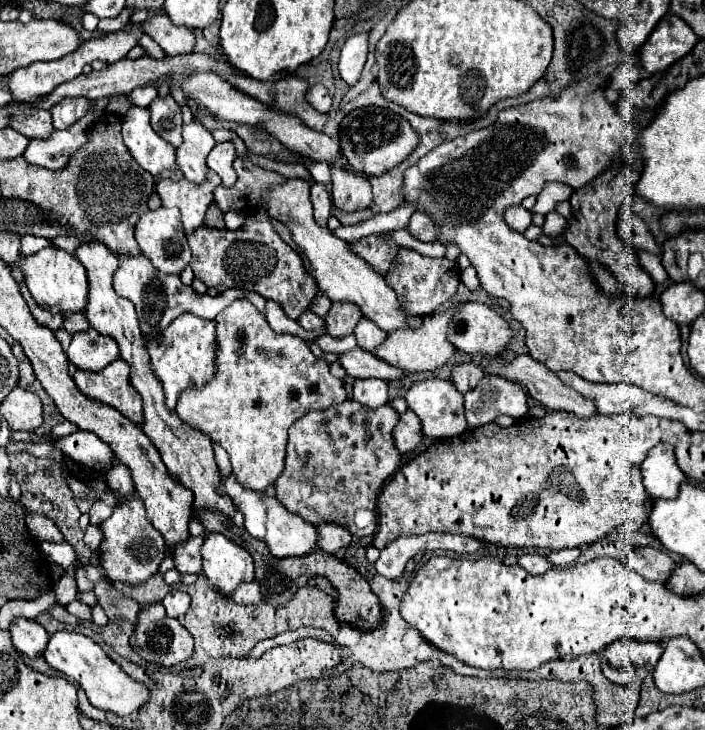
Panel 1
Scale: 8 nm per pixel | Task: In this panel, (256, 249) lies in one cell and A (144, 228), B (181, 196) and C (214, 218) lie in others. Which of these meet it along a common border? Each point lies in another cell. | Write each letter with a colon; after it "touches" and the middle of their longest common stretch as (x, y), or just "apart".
A: touches (189, 248)
B: touches (196, 231)
C: touches (215, 228)

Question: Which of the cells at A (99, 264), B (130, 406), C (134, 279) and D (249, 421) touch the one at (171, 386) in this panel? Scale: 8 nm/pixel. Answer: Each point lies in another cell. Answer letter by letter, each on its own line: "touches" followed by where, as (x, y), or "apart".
A: touches (156, 376)
B: apart
C: touches (176, 318)
D: touches (213, 375)

